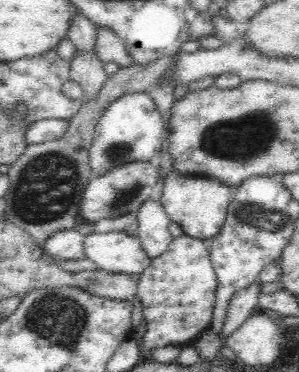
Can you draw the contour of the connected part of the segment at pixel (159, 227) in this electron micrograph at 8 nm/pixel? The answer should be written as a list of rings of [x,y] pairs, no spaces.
[[[157,196],[147,199],[139,207],[137,217],[137,237],[147,256],[153,259],[162,256],[169,248],[172,237],[169,232],[171,219]]]

